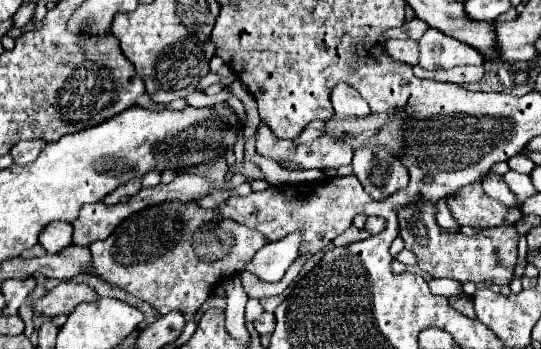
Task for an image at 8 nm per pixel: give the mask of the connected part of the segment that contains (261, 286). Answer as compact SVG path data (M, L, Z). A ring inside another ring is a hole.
M308 255L308 257L298 257L298 259L294 261L294 265L286 271L284 279L278 281L278 283L266 283L266 281L262 281L260 277L256 279L256 275L244 271L244 273L240 273L242 287L244 287L244 291L248 293L248 297L256 297L256 299L262 299L262 297L266 297L266 295L278 295L278 293L282 293L282 291L294 281L294 277L300 273L300 269L304 267L304 263L306 263L308 259L310 259L310 255Z

